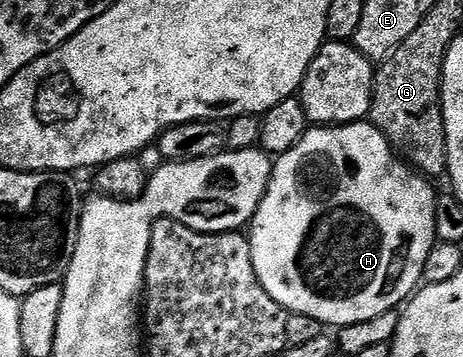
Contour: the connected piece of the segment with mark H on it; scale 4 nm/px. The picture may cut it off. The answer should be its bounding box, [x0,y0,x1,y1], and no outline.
[249,122,437,330]

